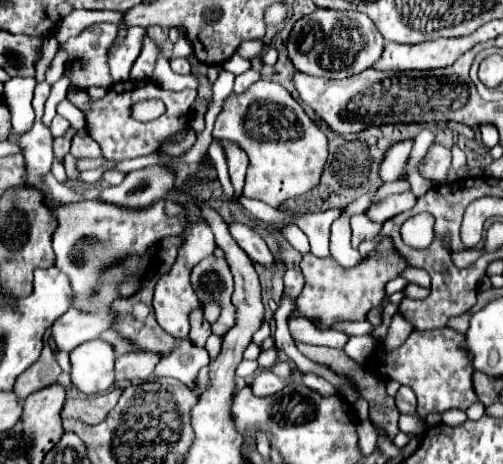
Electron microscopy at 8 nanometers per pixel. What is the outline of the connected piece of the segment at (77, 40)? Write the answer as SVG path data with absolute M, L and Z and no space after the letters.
M98 23L70 39L70 43L64 43L64 49L68 51L66 69L70 71L72 85L80 89L88 89L92 85L110 87L112 79L106 57L116 33L116 25Z

